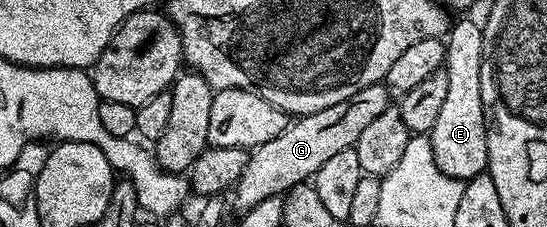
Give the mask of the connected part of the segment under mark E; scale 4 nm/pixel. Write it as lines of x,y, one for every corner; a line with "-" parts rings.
463,17
460,23
452,22
445,36
447,57
445,70
449,79
449,90
437,125
431,130
433,157
441,169
454,179
468,180
484,174
487,170
487,118
483,116
481,101
481,57
483,56
483,29
473,20

